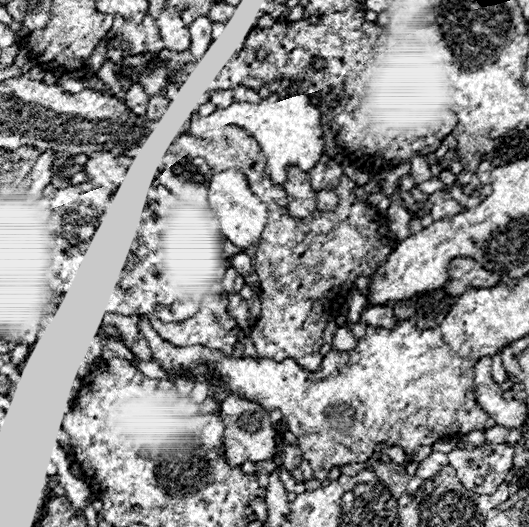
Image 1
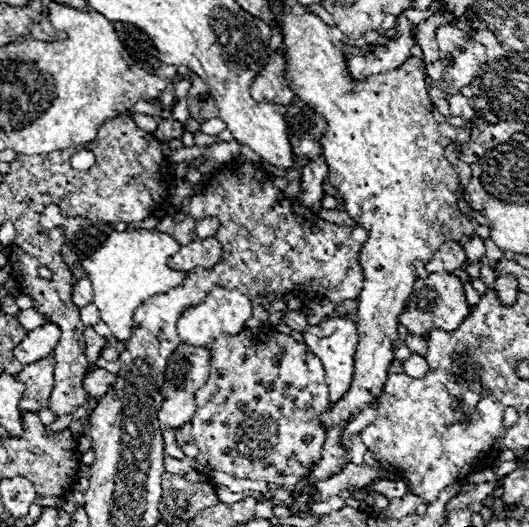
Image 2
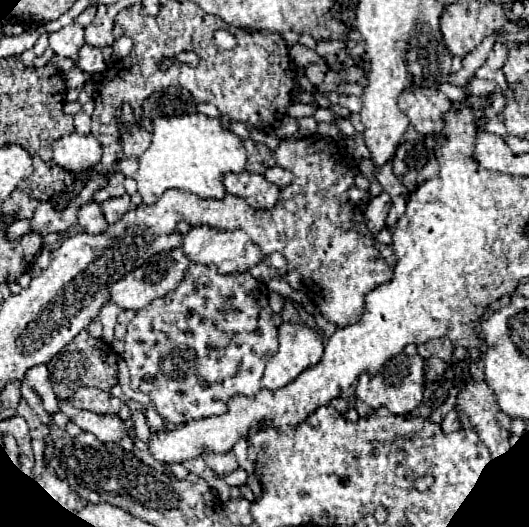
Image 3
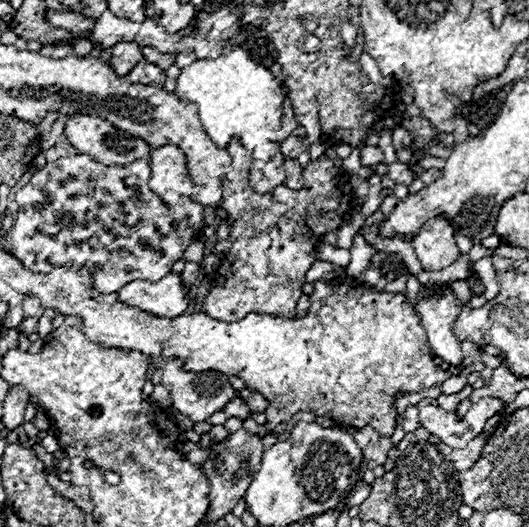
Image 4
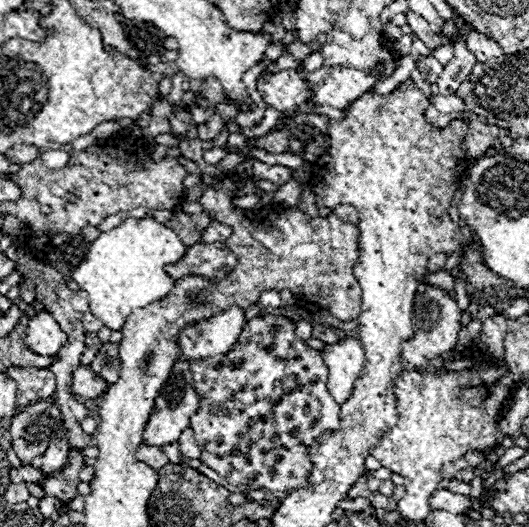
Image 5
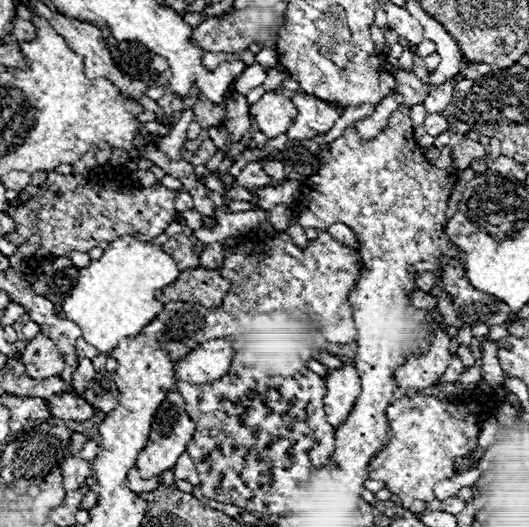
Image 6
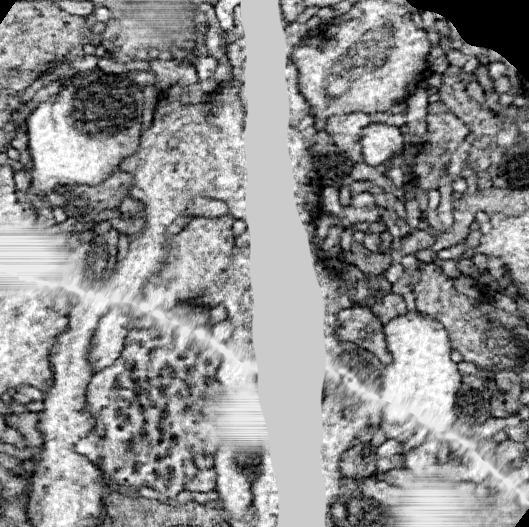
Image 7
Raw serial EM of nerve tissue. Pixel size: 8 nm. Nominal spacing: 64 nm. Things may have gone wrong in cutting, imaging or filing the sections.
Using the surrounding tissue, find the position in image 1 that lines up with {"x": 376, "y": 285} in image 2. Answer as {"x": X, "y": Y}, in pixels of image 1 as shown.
{"x": 262, "y": 373}

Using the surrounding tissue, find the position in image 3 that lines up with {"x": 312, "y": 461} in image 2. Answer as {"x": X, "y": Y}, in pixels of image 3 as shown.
{"x": 205, "y": 418}

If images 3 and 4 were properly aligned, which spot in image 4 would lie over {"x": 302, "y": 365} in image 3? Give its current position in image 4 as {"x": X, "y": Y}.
{"x": 161, "y": 306}

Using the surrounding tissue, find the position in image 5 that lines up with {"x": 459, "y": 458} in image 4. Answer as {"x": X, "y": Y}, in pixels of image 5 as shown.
{"x": 490, "y": 53}

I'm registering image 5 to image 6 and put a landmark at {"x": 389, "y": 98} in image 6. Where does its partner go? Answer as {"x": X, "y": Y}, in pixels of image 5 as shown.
{"x": 402, "y": 80}

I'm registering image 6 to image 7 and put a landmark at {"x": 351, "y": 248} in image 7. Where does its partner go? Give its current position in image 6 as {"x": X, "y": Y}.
{"x": 246, "y": 223}

